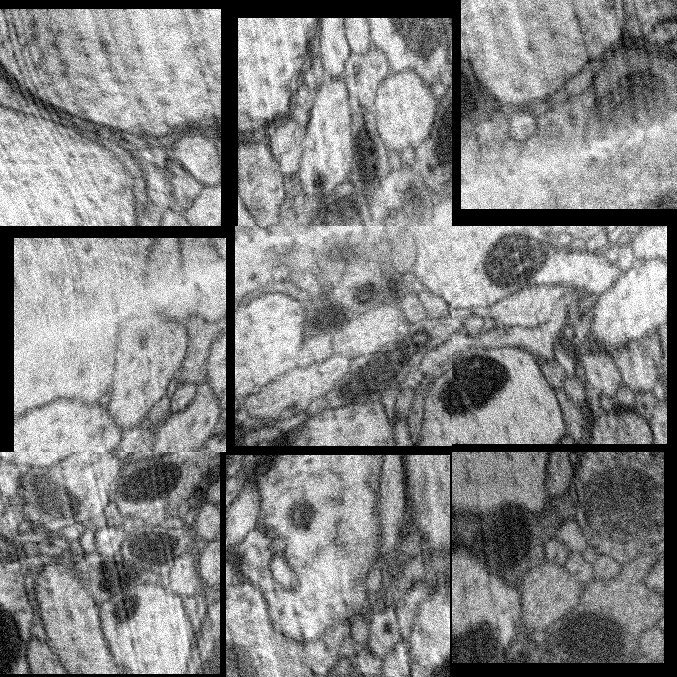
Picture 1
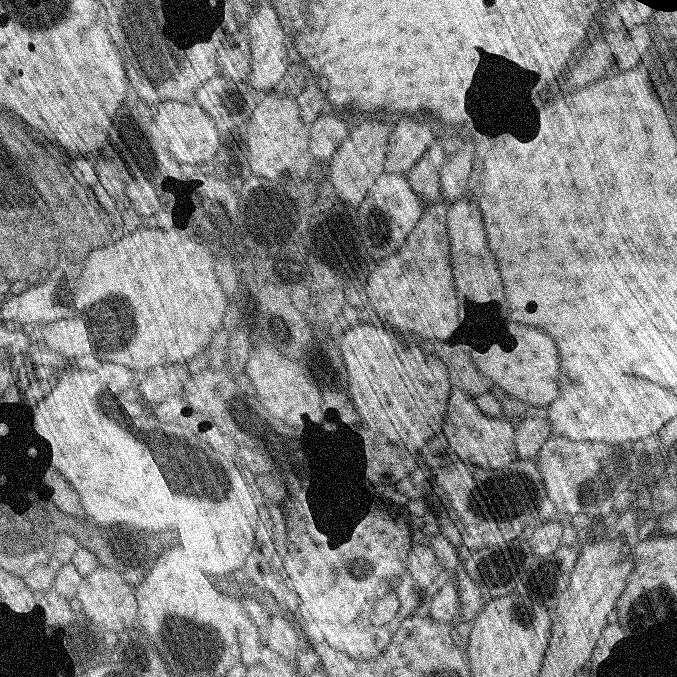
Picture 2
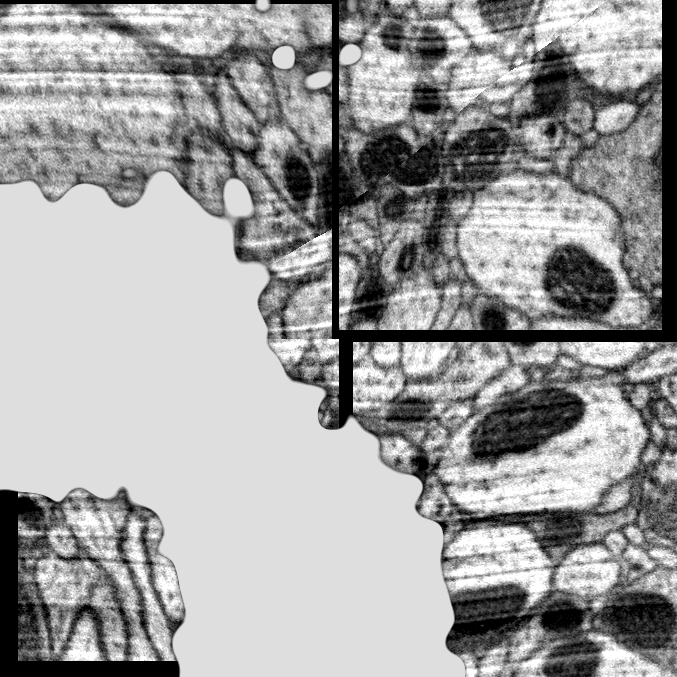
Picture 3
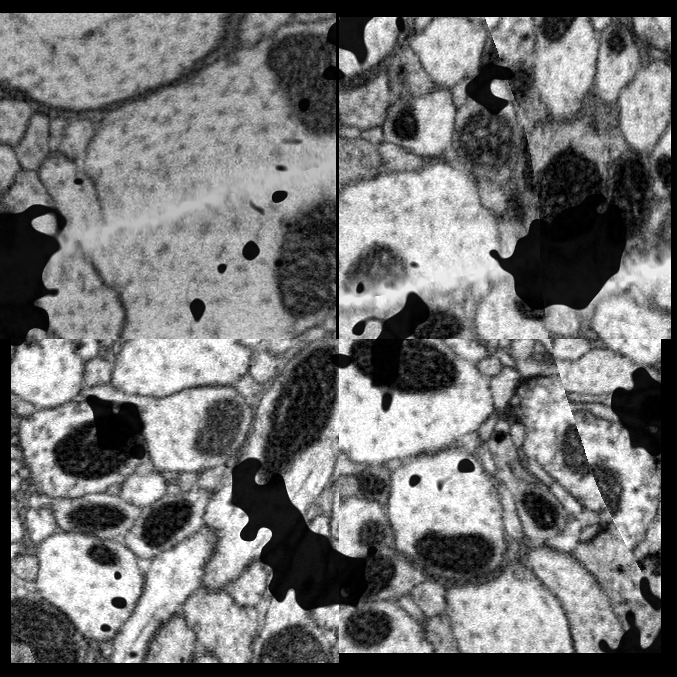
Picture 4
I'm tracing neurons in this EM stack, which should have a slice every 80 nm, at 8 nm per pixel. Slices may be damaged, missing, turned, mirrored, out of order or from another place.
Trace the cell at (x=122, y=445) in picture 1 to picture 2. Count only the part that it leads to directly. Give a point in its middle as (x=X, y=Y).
(x=530, y=433)

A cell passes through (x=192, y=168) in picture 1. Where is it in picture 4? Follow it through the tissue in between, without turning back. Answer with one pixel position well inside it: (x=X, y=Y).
(x=10, y=116)

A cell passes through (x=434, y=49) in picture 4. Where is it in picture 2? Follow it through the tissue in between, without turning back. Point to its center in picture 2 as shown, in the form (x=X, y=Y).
(x=184, y=130)

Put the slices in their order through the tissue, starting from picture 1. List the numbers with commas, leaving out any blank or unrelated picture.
1, 2, 3, 4

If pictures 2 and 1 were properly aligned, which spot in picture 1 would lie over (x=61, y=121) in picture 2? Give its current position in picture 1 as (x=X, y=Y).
(x=548, y=69)

